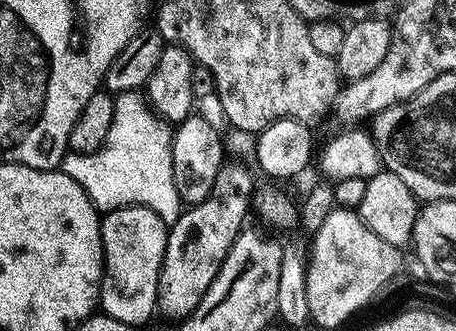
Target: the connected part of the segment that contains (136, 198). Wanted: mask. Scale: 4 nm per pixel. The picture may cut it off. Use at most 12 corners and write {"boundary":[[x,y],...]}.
{"boundary":[[139,91],[116,94],[92,155],[61,170],[100,212],[180,217],[172,128]]}

